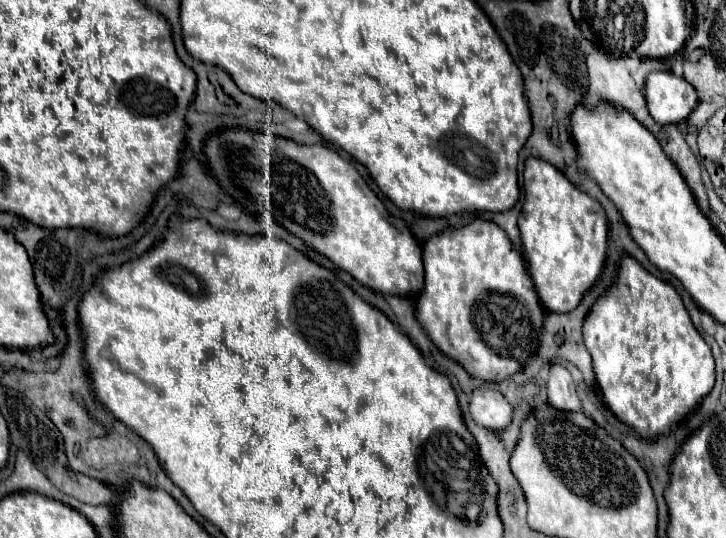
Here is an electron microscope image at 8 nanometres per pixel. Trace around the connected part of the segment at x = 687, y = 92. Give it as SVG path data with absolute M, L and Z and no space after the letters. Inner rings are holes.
M652 72L646 80L646 102L658 124L678 124L696 108L698 96L684 78L672 72Z

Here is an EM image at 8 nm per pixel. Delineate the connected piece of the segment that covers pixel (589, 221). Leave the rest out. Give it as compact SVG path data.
M528 158L524 168L524 192L526 200L518 218L520 236L524 242L524 254L530 276L536 284L538 296L546 310L568 312L580 304L584 292L588 292L602 276L606 250L608 250L608 218L598 200L578 190L558 168L540 158Z

